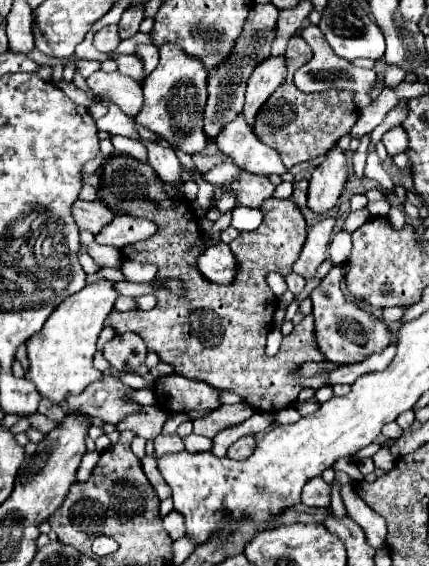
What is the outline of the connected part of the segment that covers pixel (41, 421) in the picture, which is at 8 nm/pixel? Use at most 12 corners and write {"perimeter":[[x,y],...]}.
{"perimeter":[[40,413],[30,416],[32,427],[44,435],[61,425]]}

